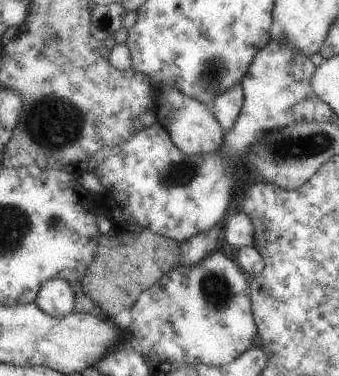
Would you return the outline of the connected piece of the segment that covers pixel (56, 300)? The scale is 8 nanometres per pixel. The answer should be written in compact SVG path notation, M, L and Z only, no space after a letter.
M55 277L41 286L34 304L53 317L65 317L75 312L76 294L68 281Z

